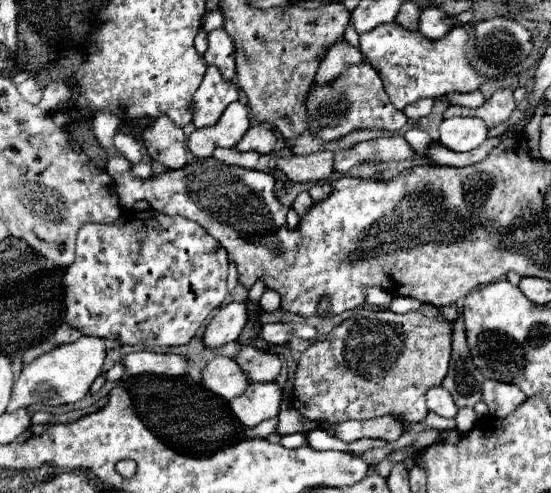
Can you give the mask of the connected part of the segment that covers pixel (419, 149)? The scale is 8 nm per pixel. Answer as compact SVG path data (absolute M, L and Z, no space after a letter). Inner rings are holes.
M409 129L409 131L405 133L405 139L407 139L407 143L411 145L411 149L413 149L417 155L421 155L421 157L427 153L429 145L433 143L433 139L431 139L425 131L421 131L421 129Z

